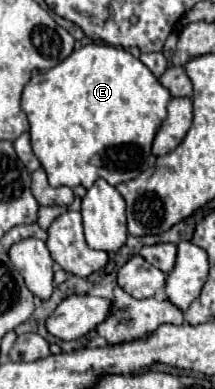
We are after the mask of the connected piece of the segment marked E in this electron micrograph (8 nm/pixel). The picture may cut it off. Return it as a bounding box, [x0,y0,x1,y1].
[21,44,171,188]

